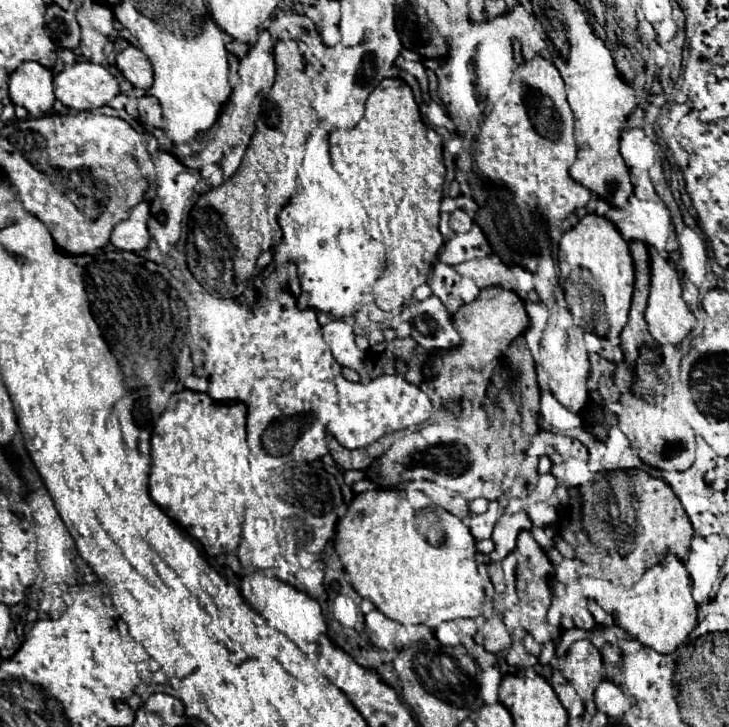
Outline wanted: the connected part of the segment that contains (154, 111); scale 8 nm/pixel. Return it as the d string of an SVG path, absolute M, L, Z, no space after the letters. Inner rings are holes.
M149 95L139 97L139 117L147 125L153 125L153 127L161 125L161 107L155 97L149 97Z

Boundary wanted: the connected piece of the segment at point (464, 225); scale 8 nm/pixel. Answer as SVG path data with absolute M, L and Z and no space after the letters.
M457 209L457 211L453 211L451 213L451 221L449 221L449 225L451 225L451 229L455 231L455 233L467 233L469 229L471 229L471 219L469 219L469 215L465 213L465 211L461 211L461 209Z

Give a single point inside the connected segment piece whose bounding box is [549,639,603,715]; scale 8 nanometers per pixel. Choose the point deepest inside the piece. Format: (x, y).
(582, 665)

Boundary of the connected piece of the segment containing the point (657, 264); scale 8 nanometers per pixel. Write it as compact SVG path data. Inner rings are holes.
M651 249L651 293L645 307L645 321L649 335L661 345L679 345L695 327L695 319L681 299L681 283L677 279L677 273L655 249Z

